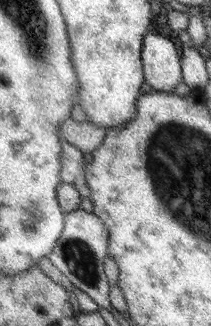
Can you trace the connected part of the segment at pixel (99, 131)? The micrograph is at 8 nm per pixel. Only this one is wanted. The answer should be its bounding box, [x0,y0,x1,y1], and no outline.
[58,117,106,153]

